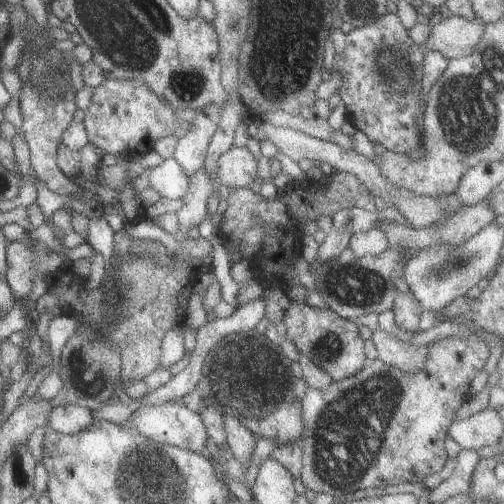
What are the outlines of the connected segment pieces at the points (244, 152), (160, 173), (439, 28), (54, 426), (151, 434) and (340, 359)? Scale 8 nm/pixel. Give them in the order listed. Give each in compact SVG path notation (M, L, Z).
M233 145L218 158L216 180L230 188L253 187L257 160L246 147Z
M168 158L166 162L150 168L148 181L150 188L160 197L175 200L182 199L186 194L190 176L186 176L184 170L178 164L172 164L172 158Z
M475 15L472 19L460 16L444 17L436 24L430 36L424 40L420 48L426 51L440 52L448 61L469 56L479 44L484 34L486 22Z
M66 404L54 407L46 422L46 431L55 431L64 435L82 432L92 424L92 410L80 404Z
M173 401L160 405L141 405L130 416L129 423L142 434L144 438L158 444L172 445L194 453L205 449L209 436L198 413L190 411L181 401Z
M294 303L282 318L286 327L287 342L292 343L308 360L328 372L333 381L355 376L368 361L364 352L364 340L359 334L356 320L337 316L331 309Z

